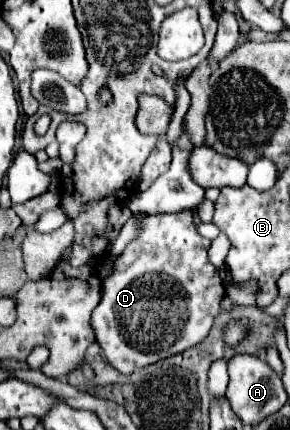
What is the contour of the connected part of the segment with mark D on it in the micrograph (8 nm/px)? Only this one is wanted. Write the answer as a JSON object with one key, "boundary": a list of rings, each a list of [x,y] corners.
{"boundary":[[[193,211],[145,215],[139,223],[139,235],[117,257],[113,273],[103,281],[101,303],[91,317],[97,343],[123,375],[201,343],[225,299],[219,271],[207,255],[211,241],[197,233]]]}

